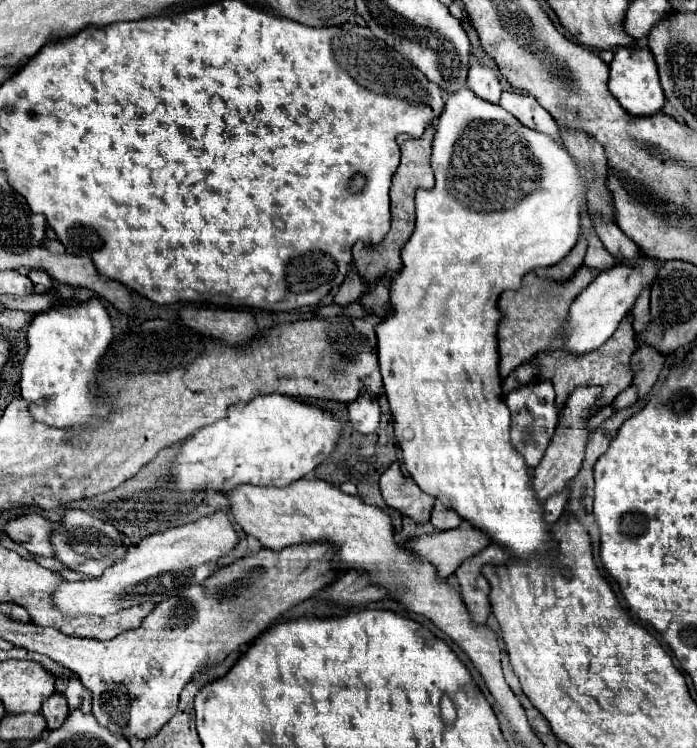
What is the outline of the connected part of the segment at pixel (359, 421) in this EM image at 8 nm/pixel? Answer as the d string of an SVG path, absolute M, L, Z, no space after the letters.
M361 393L357 401L347 405L349 411L349 423L359 433L373 433L379 425L379 403L377 399L371 399L367 393Z

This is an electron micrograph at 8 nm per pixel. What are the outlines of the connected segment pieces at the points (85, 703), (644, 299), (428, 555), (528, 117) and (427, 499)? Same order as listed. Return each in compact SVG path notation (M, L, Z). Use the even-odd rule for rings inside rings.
M71 677L71 679L69 679L69 685L67 685L63 697L67 699L69 711L79 709L79 711L91 713L91 693L79 683L77 677Z
M649 285L643 287L643 291L639 293L633 309L631 309L631 315L633 315L633 329L637 333L643 331L645 323L649 323Z
M461 523L457 529L441 531L433 535L421 535L413 537L405 543L411 551L415 551L419 557L427 559L437 567L439 577L449 577L455 573L455 569L475 553L479 553L483 547L489 545L489 539L469 523Z
M503 91L499 105L509 111L511 115L515 115L521 123L525 123L527 127L547 133L551 135L557 143L561 143L559 139L559 127L555 123L555 119L535 101L535 97L531 95L517 95L513 91Z
M393 463L383 475L381 475L381 495L385 503L393 509L397 509L403 517L409 517L411 521L423 525L429 523L429 515L433 509L435 499L401 473L399 463Z

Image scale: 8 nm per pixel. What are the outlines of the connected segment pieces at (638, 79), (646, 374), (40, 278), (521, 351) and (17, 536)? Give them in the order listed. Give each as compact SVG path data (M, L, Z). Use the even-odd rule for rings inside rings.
M617 47L615 59L611 61L611 77L609 77L609 91L621 103L621 107L631 115L655 115L665 105L665 95L661 91L657 65L649 49L639 47Z
M641 345L633 357L631 357L631 371L633 371L633 387L637 389L637 397L639 401L651 391L651 387L655 385L659 371L663 367L663 355L659 355L659 351L655 351L653 347Z
M29 271L29 279L33 281L33 287L35 287L35 293L53 293L55 291L55 285L53 285L53 279L45 273L45 271Z
M581 267L573 279L567 283L555 283L547 279L539 279L535 273L527 273L523 277L523 283L517 291L503 291L499 297L499 311L501 321L497 327L497 343L499 343L499 375L505 379L513 369L517 369L521 363L529 363L537 353L547 351L553 347L553 321L555 327L559 327L559 319L567 315L567 307L571 305L571 299L595 279L597 273L587 271L587 267ZM535 287L539 287L539 299L535 293Z
M25 515L9 521L5 525L5 533L33 555L55 557L55 549L51 543L53 529L49 527L49 521L45 521L39 515Z

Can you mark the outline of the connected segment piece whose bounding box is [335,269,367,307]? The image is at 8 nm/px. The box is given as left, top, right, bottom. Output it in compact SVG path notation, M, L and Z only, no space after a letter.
M351 269L349 275L347 275L347 279L343 281L339 293L335 295L335 303L341 305L341 307L351 305L351 303L355 303L355 301L361 299L363 291L367 291L367 285L365 285L363 279L359 277L359 273L357 273L355 269Z

